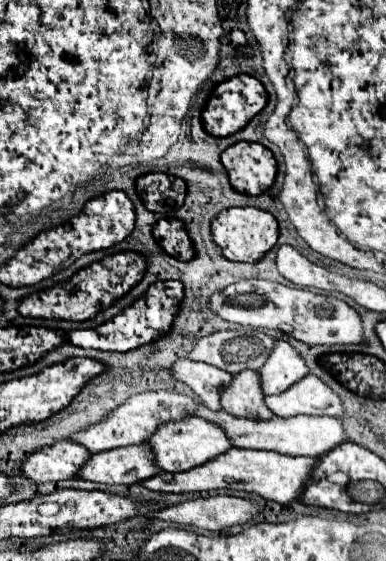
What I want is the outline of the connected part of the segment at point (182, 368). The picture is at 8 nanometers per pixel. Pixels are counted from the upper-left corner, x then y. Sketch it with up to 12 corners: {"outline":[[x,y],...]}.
{"outline":[[190,358],[170,368],[212,410],[220,410],[222,388],[232,374]]}

